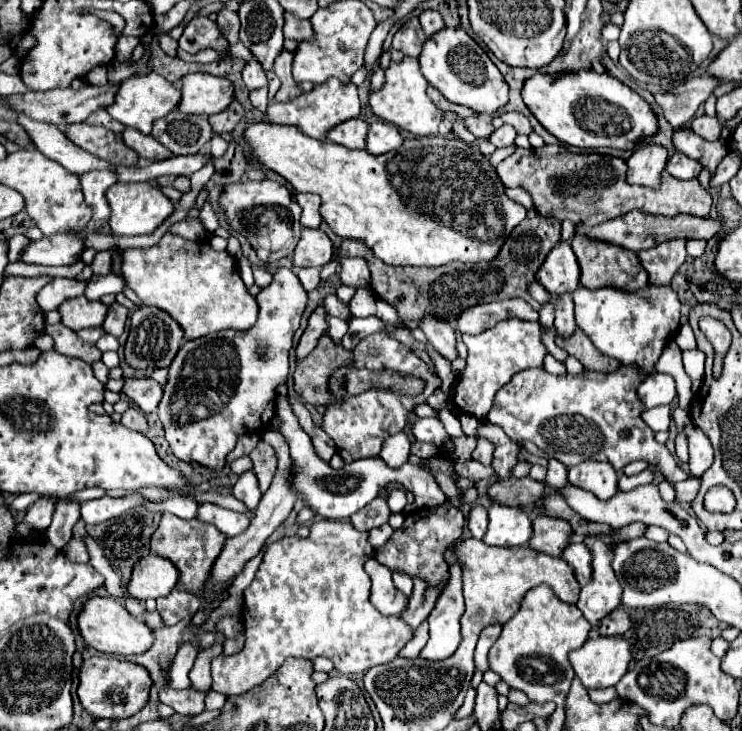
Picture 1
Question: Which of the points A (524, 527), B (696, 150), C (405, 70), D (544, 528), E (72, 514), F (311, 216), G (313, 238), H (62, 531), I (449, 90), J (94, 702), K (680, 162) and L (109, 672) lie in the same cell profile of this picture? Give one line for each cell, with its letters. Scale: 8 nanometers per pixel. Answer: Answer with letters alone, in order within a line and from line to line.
A
B
C
D
E H
F
G
I
J L
K

